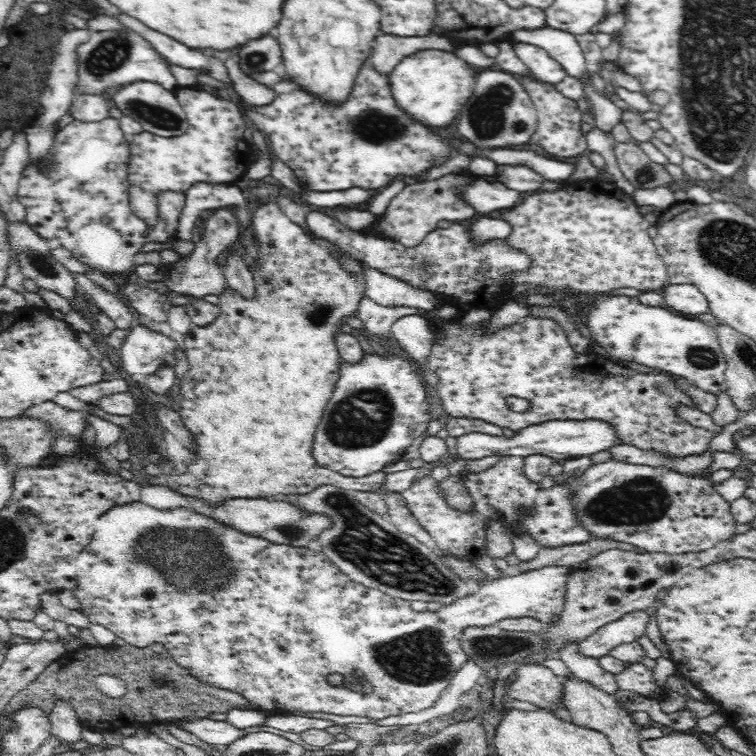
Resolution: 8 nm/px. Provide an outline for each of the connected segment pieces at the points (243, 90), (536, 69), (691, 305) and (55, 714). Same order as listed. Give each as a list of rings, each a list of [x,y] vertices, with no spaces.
[[[232,48],[232,52],[228,52],[228,58],[225,59],[224,64],[232,82],[235,82],[234,89],[237,94],[250,105],[272,104],[272,101],[276,100],[278,92],[271,87],[258,84],[250,75],[244,74],[244,69],[240,67],[240,60],[236,56],[240,56],[240,48]]]
[[[513,43],[514,50],[527,70],[544,82],[560,84],[568,73],[564,67],[542,47],[528,43]]]
[[[667,284],[663,289],[664,306],[678,314],[710,312],[708,299],[692,284]]]
[[[64,698],[56,699],[53,704],[50,721],[53,724],[54,744],[66,744],[68,741],[82,740],[82,731],[85,724],[76,715],[76,710],[72,707],[72,704]]]

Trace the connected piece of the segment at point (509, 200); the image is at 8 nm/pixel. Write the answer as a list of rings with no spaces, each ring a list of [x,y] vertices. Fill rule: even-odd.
[[[476,180],[476,184],[467,186],[465,192],[468,192],[463,194],[465,200],[481,215],[502,208],[512,209],[520,200],[520,192],[511,190],[496,180]]]

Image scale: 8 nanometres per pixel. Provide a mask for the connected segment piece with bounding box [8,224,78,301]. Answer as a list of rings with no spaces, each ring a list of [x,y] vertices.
[[[11,224],[8,235],[10,235],[10,243],[13,246],[12,257],[20,259],[20,272],[24,274],[26,280],[34,282],[38,287],[51,290],[66,300],[71,301],[76,298],[78,293],[76,279],[68,269],[52,259],[47,240],[34,233],[28,224]]]

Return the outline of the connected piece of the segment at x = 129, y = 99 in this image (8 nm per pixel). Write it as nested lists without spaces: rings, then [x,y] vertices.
[[[135,80],[128,84],[123,84],[120,90],[112,94],[110,101],[119,107],[123,116],[128,116],[137,120],[143,130],[164,138],[180,136],[188,128],[188,117],[186,111],[182,109],[173,90],[164,88],[157,82],[149,80]]]

